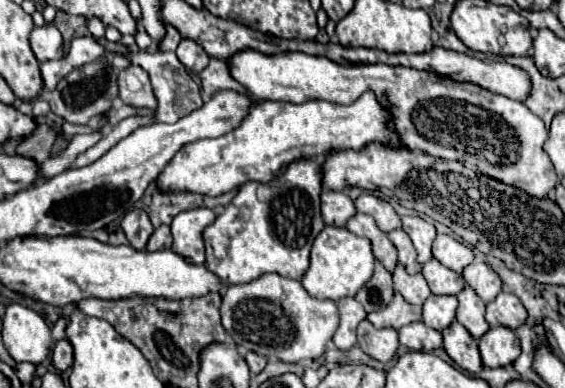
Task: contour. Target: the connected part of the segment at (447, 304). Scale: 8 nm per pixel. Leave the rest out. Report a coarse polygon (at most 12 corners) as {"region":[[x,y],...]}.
{"region":[[431,294],[423,322],[443,330],[455,320],[457,298]]}

